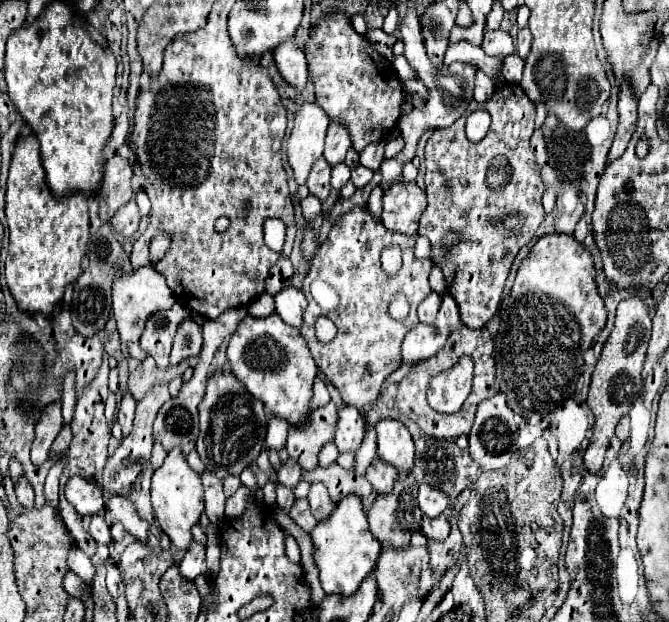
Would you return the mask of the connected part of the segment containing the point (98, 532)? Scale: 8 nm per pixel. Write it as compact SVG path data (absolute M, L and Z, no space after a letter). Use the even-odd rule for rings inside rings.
M92 515L90 521L90 535L100 543L100 545L110 545L112 543L112 535L110 535L110 527L104 521L102 515Z

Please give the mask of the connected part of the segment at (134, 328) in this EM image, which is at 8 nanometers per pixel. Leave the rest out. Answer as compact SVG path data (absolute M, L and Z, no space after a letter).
M140 267L140 269L116 279L114 289L112 289L112 311L114 311L116 323L118 323L118 333L120 333L122 343L128 345L132 341L138 341L146 327L148 317L156 311L172 307L174 303L176 303L176 297L170 291L170 287L166 285L166 279L160 273L156 273L152 267Z

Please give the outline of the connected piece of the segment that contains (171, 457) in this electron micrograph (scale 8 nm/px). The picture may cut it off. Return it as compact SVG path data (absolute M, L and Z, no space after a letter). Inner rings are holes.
M174 447L168 451L162 467L154 471L152 477L152 505L156 519L166 535L170 535L170 541L178 549L186 549L192 543L192 525L198 523L202 511L204 511L204 489L200 483L200 475L188 465L186 457L182 455L180 447Z

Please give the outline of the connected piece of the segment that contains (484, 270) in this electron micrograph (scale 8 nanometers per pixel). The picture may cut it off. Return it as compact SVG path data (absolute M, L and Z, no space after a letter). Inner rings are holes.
M502 83L488 101L478 103L472 99L466 113L470 115L476 109L486 109L492 115L490 131L482 141L472 143L466 139L466 115L462 115L454 125L436 129L426 143L424 183L428 207L422 213L418 229L418 235L430 239L430 261L442 269L448 293L458 303L460 319L470 329L484 327L496 315L510 267L518 251L532 241L546 215L542 207L544 185L540 167L530 149L536 115L534 103L518 83ZM506 213L520 213L524 217L520 235L510 235L506 229L490 225L494 217ZM448 231L462 233L462 243L450 253L442 251L442 237Z

